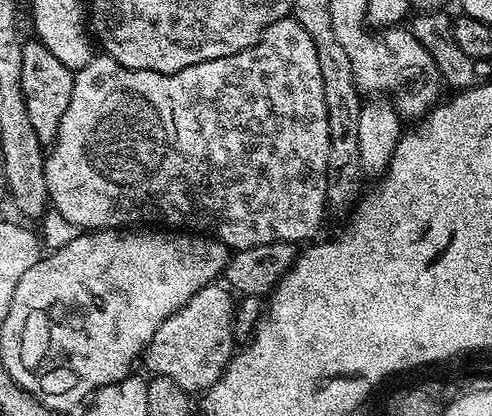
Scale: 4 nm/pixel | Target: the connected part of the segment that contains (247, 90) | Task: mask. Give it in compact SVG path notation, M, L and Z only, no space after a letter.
M293 16L272 23L264 35L252 47L236 55L220 59L208 59L184 71L157 73L124 67L116 59L96 55L88 67L74 73L72 99L64 119L60 119L58 138L52 143L54 149L45 154L46 182L53 212L64 215L70 223L76 223L79 230L121 229L145 223L150 227L169 227L174 231L193 231L209 235L231 250L251 249L264 243L288 241L309 242L319 236L318 228L326 217L326 172L330 164L326 161L330 154L328 143L328 111L324 107L324 79L320 79L320 62L316 59L316 43Z

